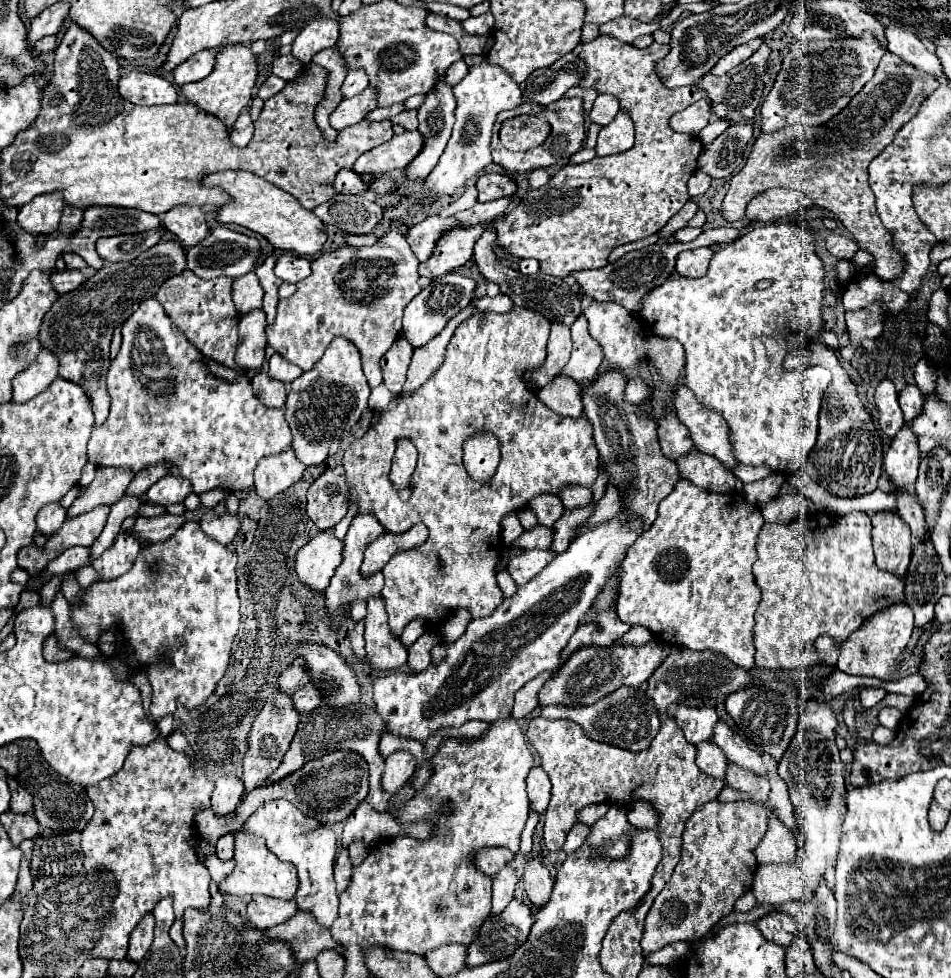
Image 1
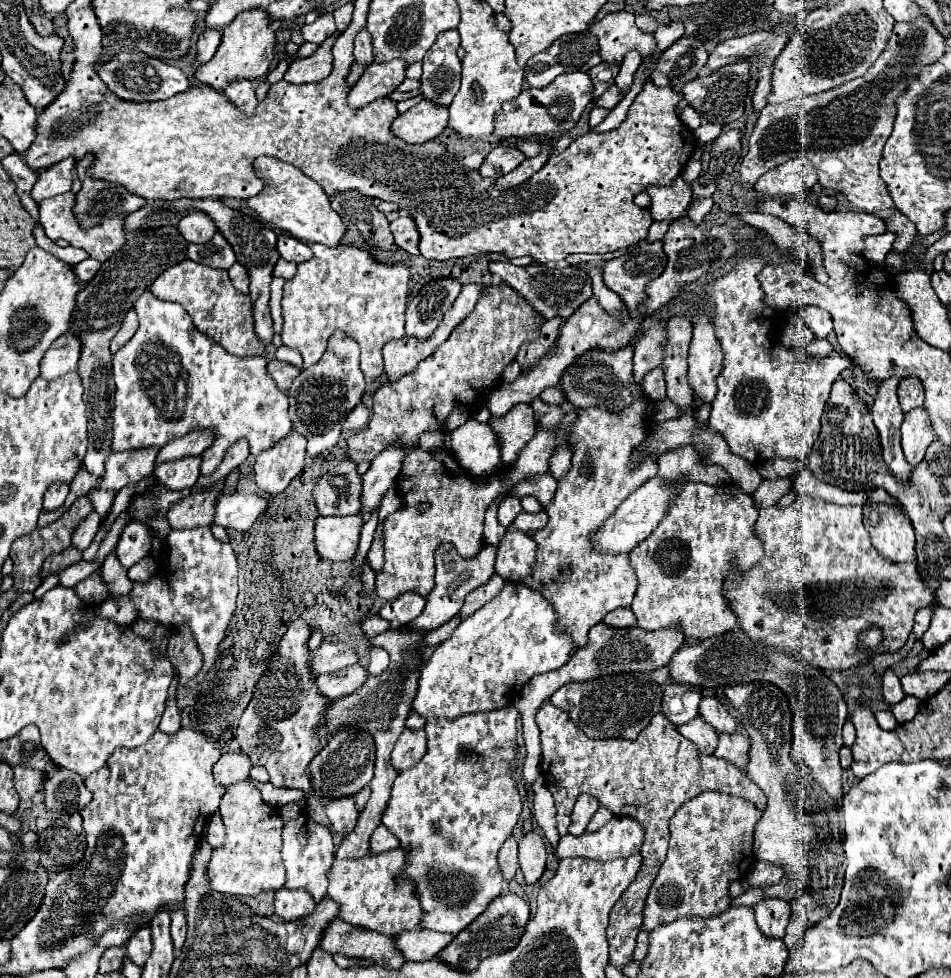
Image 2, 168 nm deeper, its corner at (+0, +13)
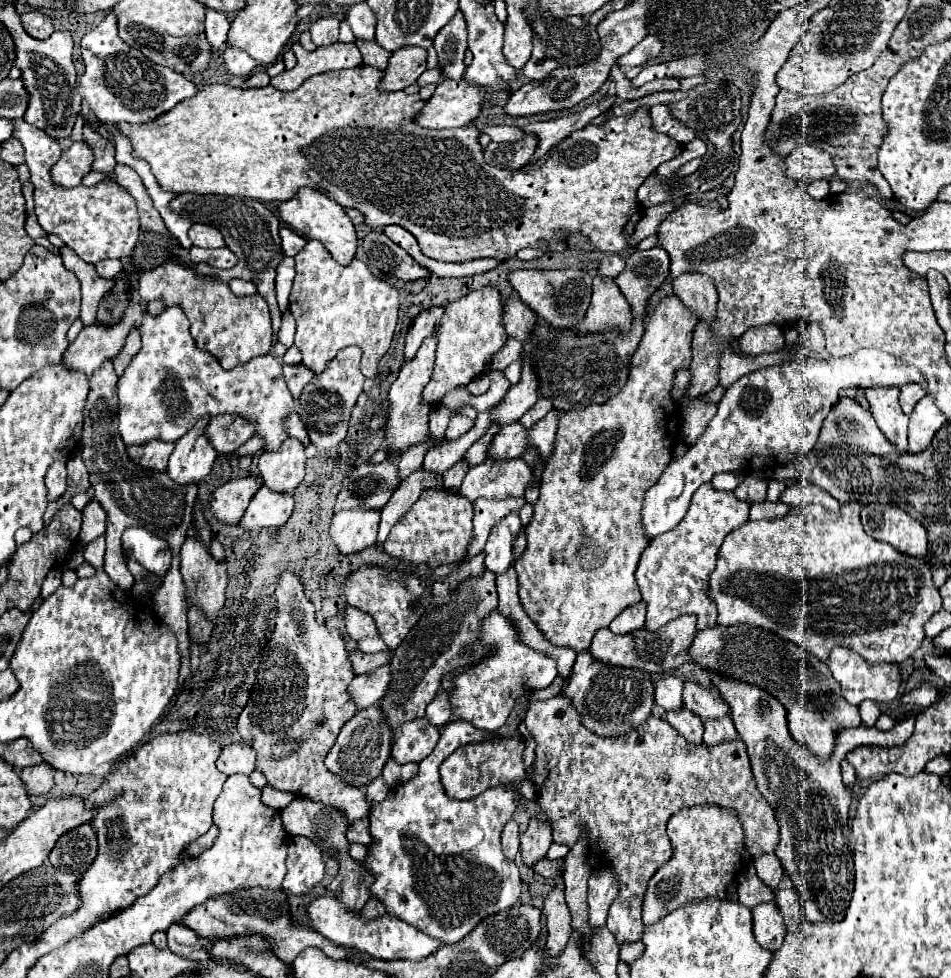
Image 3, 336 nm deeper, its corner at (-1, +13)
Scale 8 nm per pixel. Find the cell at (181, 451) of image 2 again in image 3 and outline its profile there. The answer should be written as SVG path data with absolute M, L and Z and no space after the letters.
M225 414L225 416L211 418L205 432L207 432L207 440L211 440L213 448L219 454L229 454L253 436L255 426L247 420L243 420L241 416Z

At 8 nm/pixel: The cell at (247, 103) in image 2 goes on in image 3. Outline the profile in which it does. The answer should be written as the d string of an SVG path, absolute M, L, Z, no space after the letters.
M227 48L223 52L223 58L225 58L225 68L227 68L227 74L231 76L237 76L239 80L245 80L251 76L253 68L257 66L255 60L251 60L249 54L241 52L241 50L235 50L235 48Z

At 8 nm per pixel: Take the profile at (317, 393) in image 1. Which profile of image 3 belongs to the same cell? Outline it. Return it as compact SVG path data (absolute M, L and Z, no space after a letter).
M355 346L343 348L335 356L335 360L327 364L327 368L321 374L313 376L313 380L303 388L299 396L299 418L303 420L307 428L311 444L319 452L335 448L347 434L347 422L349 422L351 408L355 406L359 394L363 392L363 384L365 384L365 376L359 370L359 360L361 360L359 348Z

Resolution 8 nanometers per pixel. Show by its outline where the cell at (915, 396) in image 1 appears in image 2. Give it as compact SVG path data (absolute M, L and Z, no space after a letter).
M902 378L898 386L898 398L904 412L910 412L912 408L924 406L924 388L918 378Z

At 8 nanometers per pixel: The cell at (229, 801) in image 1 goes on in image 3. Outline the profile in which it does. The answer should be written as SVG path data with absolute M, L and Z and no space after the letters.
M245 742L225 746L217 760L217 770L227 776L251 774L255 770L255 750L251 750Z

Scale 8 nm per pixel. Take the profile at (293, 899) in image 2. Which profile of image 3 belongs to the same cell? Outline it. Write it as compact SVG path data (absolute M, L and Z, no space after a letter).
M333 896L313 898L305 906L305 914L311 922L311 928L323 934L325 938L329 938L331 942L335 942L337 946L353 946L381 960L423 960L425 956L433 954L443 944L435 940L433 936L427 936L421 930L393 916L383 916L377 920L363 920L359 914L351 914L347 908L341 908L341 904Z

